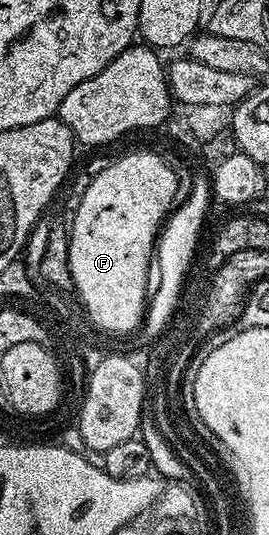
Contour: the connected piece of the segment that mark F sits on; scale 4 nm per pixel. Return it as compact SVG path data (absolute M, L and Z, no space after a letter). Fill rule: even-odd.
M135 151L135 153L128 153L125 157L117 156L112 166L106 168L101 174L93 176L89 185L84 190L81 203L78 204L78 209L71 214L72 225L70 224L69 236L69 271L72 273L73 283L75 285L75 292L80 292L79 304L87 307L92 314L94 320L98 323L109 325L110 331L116 332L130 332L141 328L141 323L137 320L139 317L139 298L141 298L141 290L145 287L142 281L142 259L149 252L148 244L150 243L150 231L152 229L157 231L156 220L158 214L164 213L164 205L166 198L172 195L172 181L178 176L177 170L166 161L160 165L156 162L156 153L152 157L146 157L142 151Z

